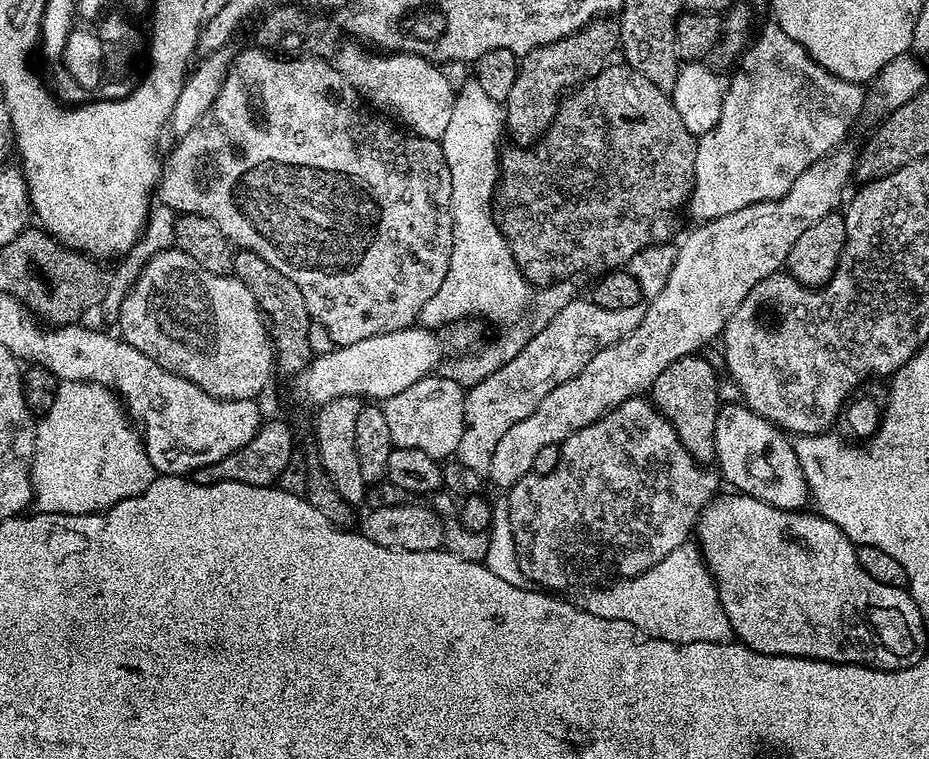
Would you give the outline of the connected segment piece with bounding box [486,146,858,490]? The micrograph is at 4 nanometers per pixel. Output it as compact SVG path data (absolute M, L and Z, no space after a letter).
M841 146L829 156L822 157L806 170L802 170L802 174L794 178L794 186L790 186L790 190L782 198L751 204L742 210L734 210L734 214L697 223L696 229L684 241L679 242L677 260L670 270L666 286L647 301L648 308L643 309L644 317L640 325L609 348L603 348L598 354L594 354L573 380L554 386L554 390L550 390L550 394L542 398L542 402L538 402L534 414L522 418L522 422L514 422L514 426L510 426L510 430L506 430L502 438L498 438L498 446L494 446L494 458L490 458L487 479L492 479L501 490L512 488L532 472L534 454L538 454L538 450L551 444L563 444L566 438L570 438L570 434L582 430L582 426L590 426L590 422L602 418L622 402L647 393L654 378L658 378L658 374L662 374L662 370L666 370L670 362L699 353L703 344L710 343L715 336L717 339L723 333L734 310L742 306L742 298L746 298L746 294L750 294L750 290L754 290L754 286L762 282L762 278L772 276L787 265L790 246L798 242L798 237L807 228L814 226L814 222L837 211L841 207L840 203L845 203L844 191L848 188L848 179L853 179L857 163L854 152L848 146Z

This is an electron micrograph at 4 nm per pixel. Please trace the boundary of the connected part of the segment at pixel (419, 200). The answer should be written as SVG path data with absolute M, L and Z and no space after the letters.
M250 46L245 52L237 51L228 67L226 82L222 82L222 90L218 90L218 98L214 98L210 110L202 114L198 126L194 126L190 134L175 141L176 149L169 154L168 160L166 156L158 185L158 200L177 214L205 216L226 234L226 238L237 249L258 254L258 258L266 258L274 270L282 270L290 282L301 288L309 317L321 323L334 344L339 346L362 342L362 338L374 338L374 334L390 334L394 330L413 327L419 321L422 306L437 293L446 277L451 247L454 246L450 171L447 170L440 140L427 140L401 130L391 119L377 114L365 103L354 86L342 78L335 63L328 61L327 64L310 55L314 54L281 58L257 46Z

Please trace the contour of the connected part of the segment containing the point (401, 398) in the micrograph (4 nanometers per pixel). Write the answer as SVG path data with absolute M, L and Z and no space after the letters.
M433 374L414 382L414 386L406 386L402 394L394 394L383 401L382 409L393 445L422 450L422 454L430 454L430 458L441 462L455 457L464 429L465 391L465 385L454 382L449 376Z

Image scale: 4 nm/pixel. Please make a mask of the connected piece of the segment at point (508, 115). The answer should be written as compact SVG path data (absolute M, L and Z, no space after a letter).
M598 18L587 25L586 28L580 28L577 32L572 32L566 38L556 42L547 43L546 46L535 47L523 53L519 61L518 74L515 76L513 89L504 101L504 124L507 133L511 134L511 140L517 147L531 147L547 131L556 116L559 98L579 87L587 80L591 80L601 72L602 69L613 59L612 51L617 51L620 42L620 26L615 19Z

